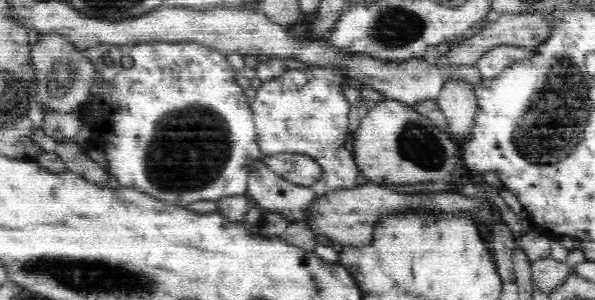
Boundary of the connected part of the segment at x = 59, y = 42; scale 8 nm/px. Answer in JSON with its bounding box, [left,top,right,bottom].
[31,34,96,112]

